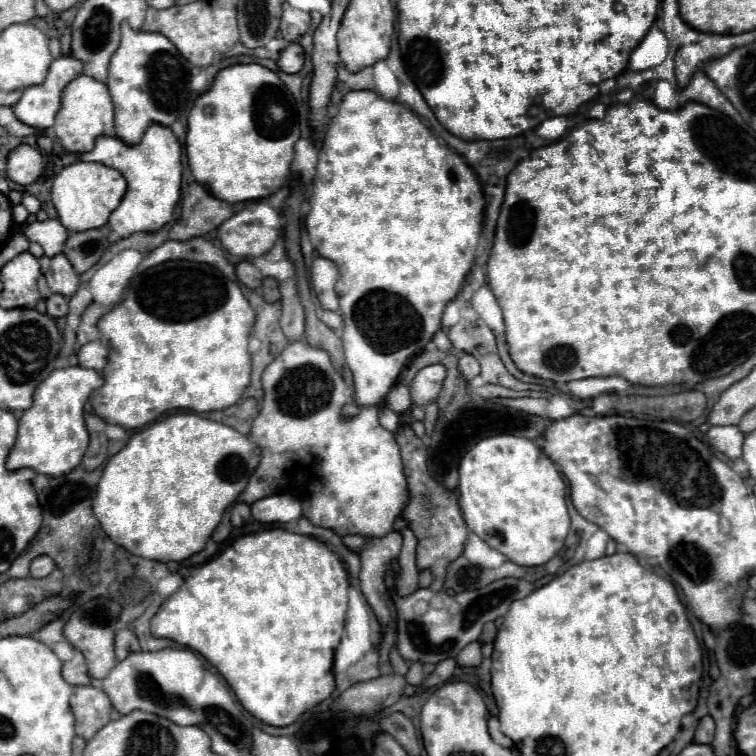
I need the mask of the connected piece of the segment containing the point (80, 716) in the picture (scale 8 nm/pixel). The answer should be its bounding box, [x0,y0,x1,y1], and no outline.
[71,684,111,740]

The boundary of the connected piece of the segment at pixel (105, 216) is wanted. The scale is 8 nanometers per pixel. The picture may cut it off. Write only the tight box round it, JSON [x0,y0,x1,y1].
[51,162,127,232]

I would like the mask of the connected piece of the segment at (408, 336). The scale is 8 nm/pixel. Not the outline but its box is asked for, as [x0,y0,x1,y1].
[305,90,485,406]

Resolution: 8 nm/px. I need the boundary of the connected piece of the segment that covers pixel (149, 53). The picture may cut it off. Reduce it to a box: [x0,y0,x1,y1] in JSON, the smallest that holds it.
[107,24,187,144]

